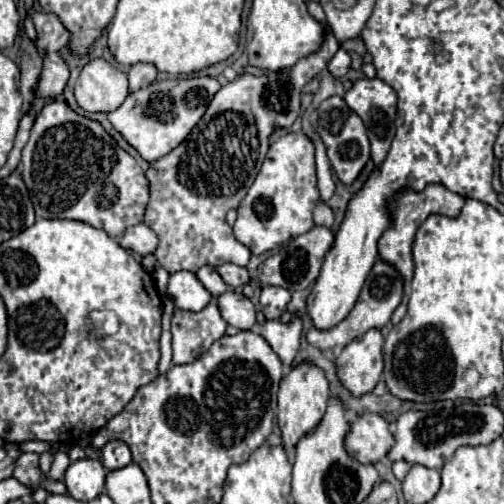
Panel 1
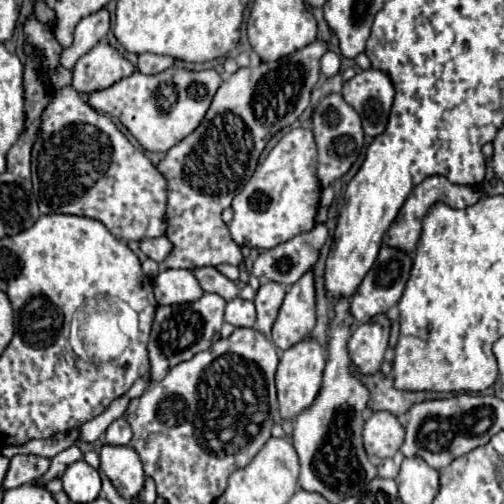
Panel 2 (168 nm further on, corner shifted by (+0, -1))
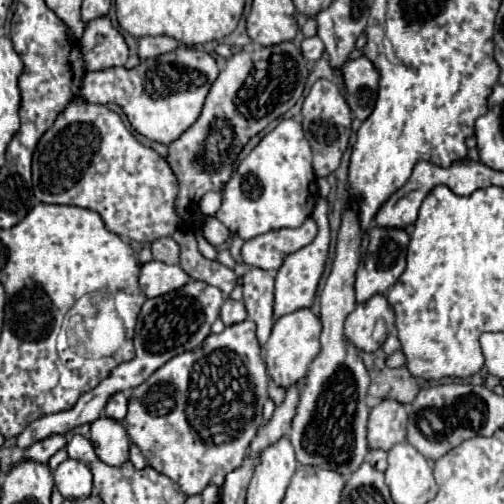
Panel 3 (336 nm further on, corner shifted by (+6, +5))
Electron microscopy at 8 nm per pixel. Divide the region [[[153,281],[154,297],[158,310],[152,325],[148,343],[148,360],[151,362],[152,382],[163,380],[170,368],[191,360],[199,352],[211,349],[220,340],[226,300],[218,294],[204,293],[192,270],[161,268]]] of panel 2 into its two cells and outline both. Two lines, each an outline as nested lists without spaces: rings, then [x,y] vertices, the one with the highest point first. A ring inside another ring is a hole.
[[[161,268],[158,273],[152,281],[159,306],[190,304],[204,294],[192,270]]]
[[[204,293],[199,300],[190,304],[158,307],[148,343],[152,382],[163,380],[170,368],[191,360],[201,351],[211,349],[212,344],[222,338],[220,332],[225,323],[225,307],[226,300],[223,300],[218,294],[212,293]]]

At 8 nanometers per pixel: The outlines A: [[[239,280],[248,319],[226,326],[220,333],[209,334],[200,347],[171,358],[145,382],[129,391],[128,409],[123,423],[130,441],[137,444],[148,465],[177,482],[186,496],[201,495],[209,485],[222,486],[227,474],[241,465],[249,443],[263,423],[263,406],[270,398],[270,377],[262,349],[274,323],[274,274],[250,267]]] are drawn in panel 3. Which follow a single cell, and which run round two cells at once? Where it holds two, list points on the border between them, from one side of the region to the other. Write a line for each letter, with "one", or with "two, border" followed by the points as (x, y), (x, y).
A: two, border (247, 319), (250, 319), (255, 324), (256, 340), (261, 349)

